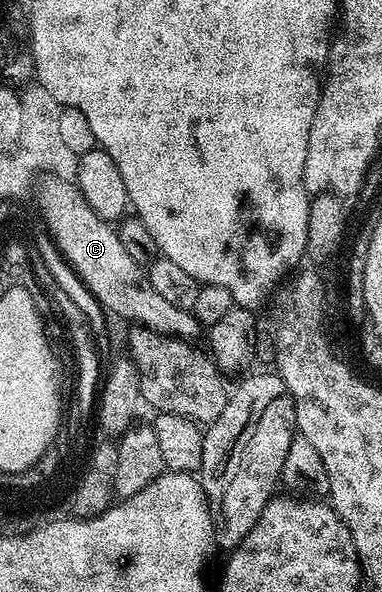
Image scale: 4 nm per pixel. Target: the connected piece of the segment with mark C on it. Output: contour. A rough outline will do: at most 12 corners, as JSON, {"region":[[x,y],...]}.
{"region":[[81,196],[49,219],[60,252],[118,313],[169,338],[200,323],[152,288]]}

